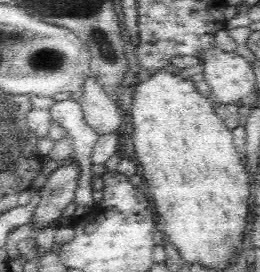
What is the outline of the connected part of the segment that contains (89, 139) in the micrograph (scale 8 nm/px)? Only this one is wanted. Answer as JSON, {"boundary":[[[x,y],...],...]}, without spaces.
{"boundary":[[[65,96],[65,98],[56,99],[49,110],[52,121],[68,131],[70,135],[68,139],[72,145],[74,156],[82,166],[80,169],[82,174],[78,181],[76,193],[92,193],[90,182],[93,176],[90,167],[93,149],[98,137],[86,123],[80,102]]]}

